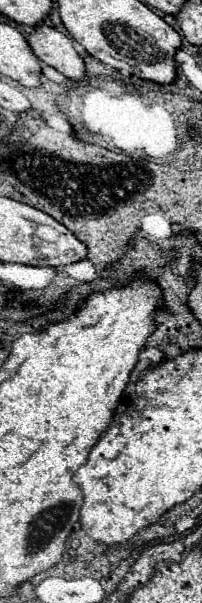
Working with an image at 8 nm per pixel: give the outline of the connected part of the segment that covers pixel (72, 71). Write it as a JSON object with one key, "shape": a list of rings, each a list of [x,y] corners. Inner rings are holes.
{"shape":[[[44,22],[36,24],[34,32],[28,36],[28,44],[40,62],[56,68],[68,78],[84,78],[82,56],[74,50],[70,38],[54,26],[48,26]]]}

